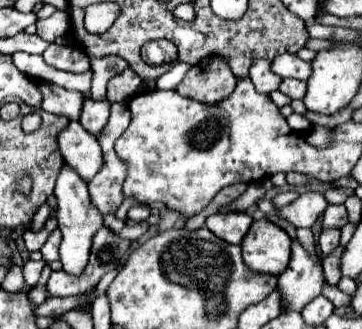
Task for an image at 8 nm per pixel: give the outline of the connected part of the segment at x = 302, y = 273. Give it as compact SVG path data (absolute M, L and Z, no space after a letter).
M297 238L291 240L291 262L279 276L277 288L281 290L281 300L287 302L287 308L297 312L323 290L323 266Z

